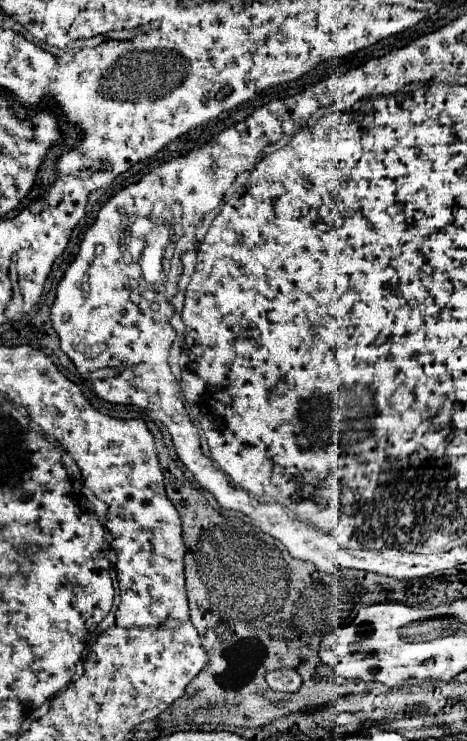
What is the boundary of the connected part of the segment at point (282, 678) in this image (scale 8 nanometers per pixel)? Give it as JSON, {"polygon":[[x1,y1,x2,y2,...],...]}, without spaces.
{"polygon":[[288,668,268,672,266,682,276,692,296,692,302,686,300,674,296,670,288,670]]}

